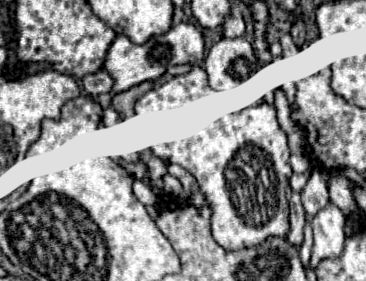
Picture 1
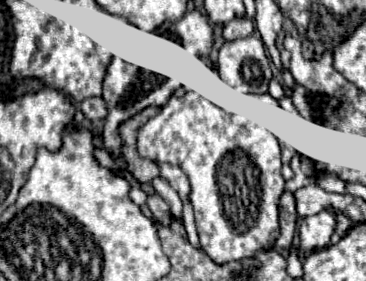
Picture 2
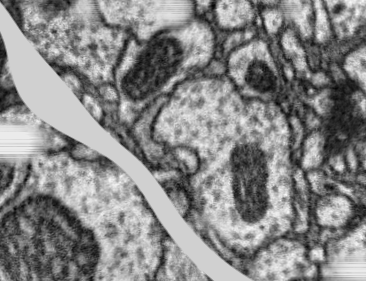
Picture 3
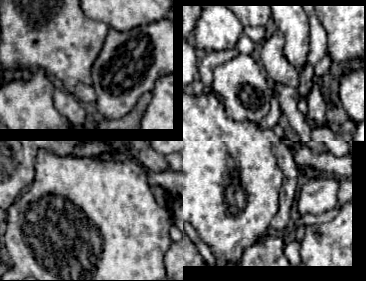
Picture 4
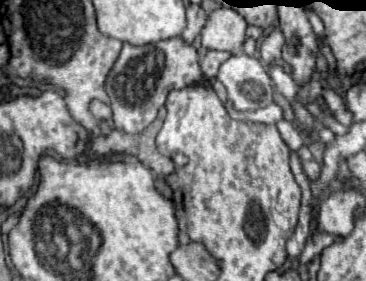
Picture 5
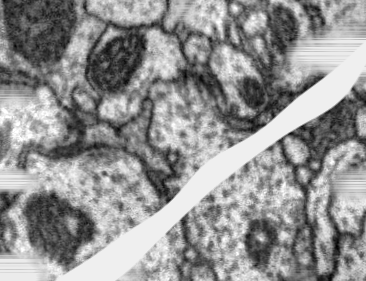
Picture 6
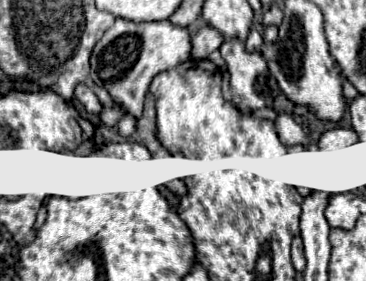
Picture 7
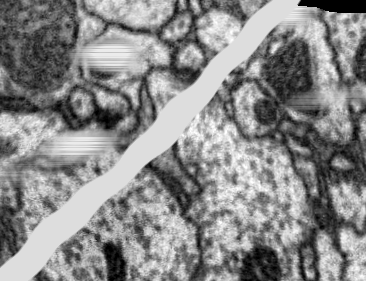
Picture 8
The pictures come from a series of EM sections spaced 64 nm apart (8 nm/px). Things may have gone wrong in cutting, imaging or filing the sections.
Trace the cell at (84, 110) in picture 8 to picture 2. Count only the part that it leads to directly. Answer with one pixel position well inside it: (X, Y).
(94, 109)

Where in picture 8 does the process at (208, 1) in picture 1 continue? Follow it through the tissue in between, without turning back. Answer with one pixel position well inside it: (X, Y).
(219, 31)

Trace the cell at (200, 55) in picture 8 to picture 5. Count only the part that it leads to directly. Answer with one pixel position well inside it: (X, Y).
(211, 64)

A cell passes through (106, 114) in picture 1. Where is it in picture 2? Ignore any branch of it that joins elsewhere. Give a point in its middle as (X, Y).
(130, 86)

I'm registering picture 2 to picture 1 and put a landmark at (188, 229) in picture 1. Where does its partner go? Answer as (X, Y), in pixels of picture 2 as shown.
(177, 229)

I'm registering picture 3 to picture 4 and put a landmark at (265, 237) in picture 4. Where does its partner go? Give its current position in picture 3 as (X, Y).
(288, 246)

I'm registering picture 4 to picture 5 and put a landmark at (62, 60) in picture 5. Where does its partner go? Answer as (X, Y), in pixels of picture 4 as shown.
(48, 43)

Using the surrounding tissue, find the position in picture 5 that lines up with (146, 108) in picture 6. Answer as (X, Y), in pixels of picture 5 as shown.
(159, 118)

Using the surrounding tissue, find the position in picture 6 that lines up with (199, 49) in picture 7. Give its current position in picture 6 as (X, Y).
(188, 63)

